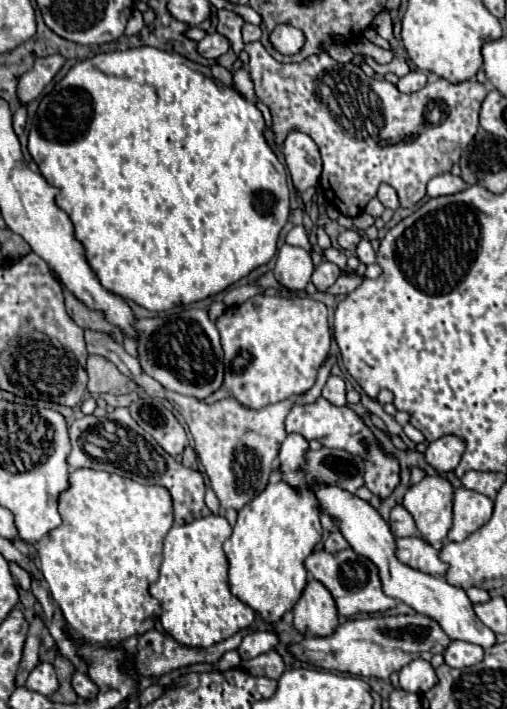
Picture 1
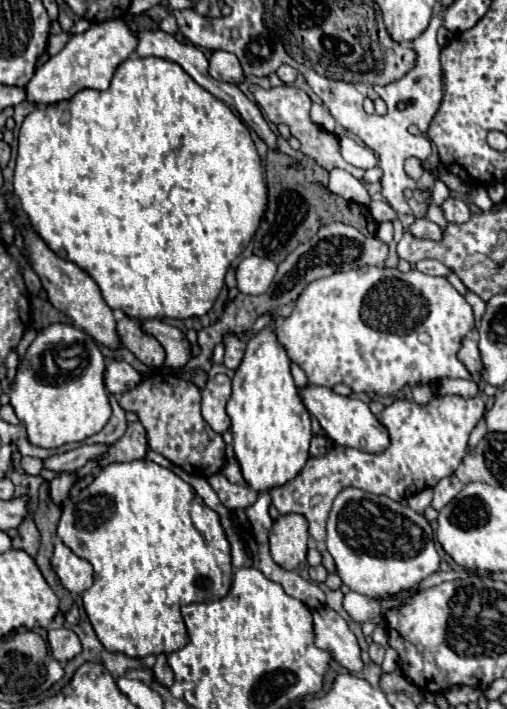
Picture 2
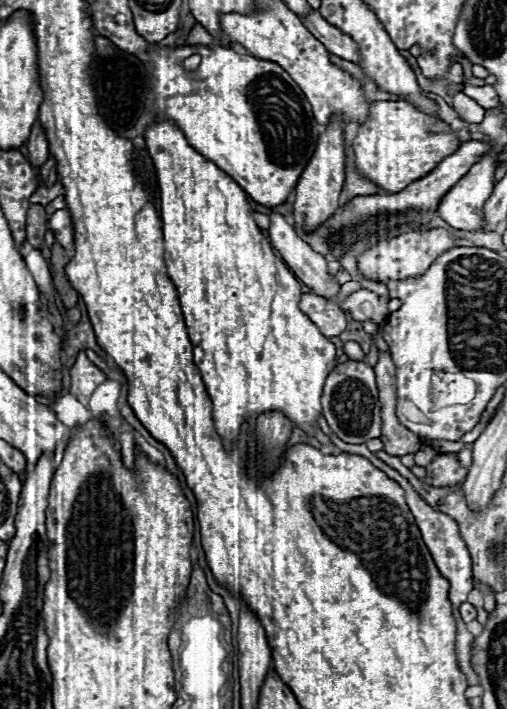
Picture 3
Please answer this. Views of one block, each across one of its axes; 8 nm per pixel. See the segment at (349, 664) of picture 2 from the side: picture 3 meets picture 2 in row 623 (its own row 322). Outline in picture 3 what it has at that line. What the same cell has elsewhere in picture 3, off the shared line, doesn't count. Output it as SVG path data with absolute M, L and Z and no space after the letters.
M302 294L300 310L318 326L324 336L338 336L346 328L346 314L336 302L328 302L316 294Z

